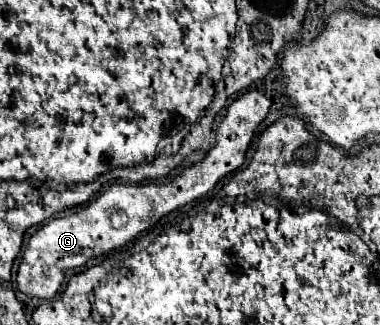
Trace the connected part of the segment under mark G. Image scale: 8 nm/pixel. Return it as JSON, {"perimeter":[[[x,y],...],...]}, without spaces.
{"perimeter":[[[250,89],[248,93],[232,101],[232,105],[228,107],[226,117],[216,129],[216,145],[206,153],[206,157],[194,167],[188,167],[182,175],[178,175],[170,183],[162,183],[162,185],[158,183],[136,183],[136,185],[114,183],[104,193],[100,193],[96,199],[92,199],[84,209],[72,215],[56,217],[48,221],[44,227],[40,227],[30,237],[28,247],[22,253],[20,273],[16,273],[18,289],[30,297],[40,297],[40,299],[54,297],[68,269],[82,267],[90,259],[96,259],[112,249],[126,245],[138,233],[144,233],[154,223],[158,223],[160,217],[212,191],[214,185],[224,175],[232,173],[244,163],[244,157],[254,139],[254,133],[258,125],[266,119],[270,105],[272,101],[264,93]]]}

